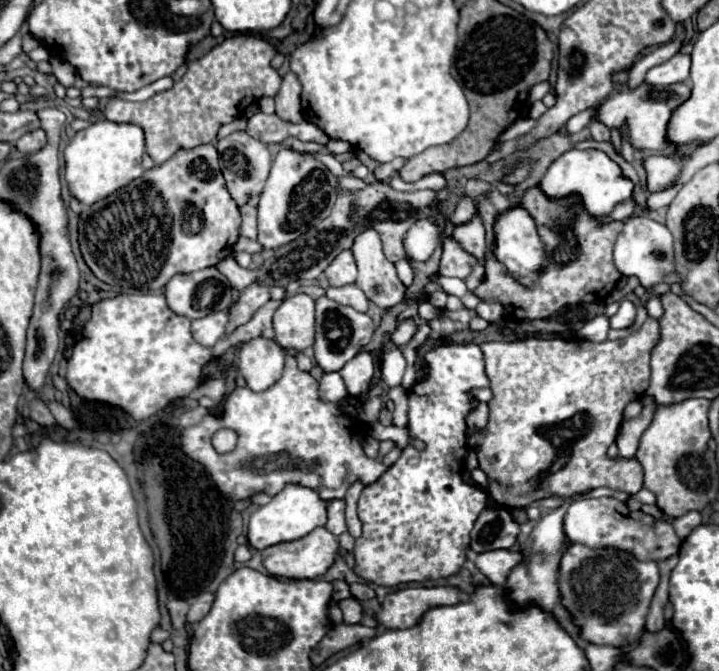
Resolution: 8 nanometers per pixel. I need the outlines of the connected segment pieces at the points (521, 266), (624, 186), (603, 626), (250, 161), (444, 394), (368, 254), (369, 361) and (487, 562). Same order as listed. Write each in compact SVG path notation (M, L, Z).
M514 206L514 208L508 208L506 212L502 212L498 218L496 218L496 226L494 226L494 234L496 234L496 256L498 260L502 260L510 274L520 280L524 286L532 286L534 282L534 274L542 268L546 268L546 258L544 258L544 248L542 248L542 242L538 240L538 232L532 224L532 216L520 208L520 206Z
M570 150L562 154L546 172L546 176L540 180L542 190L548 196L560 198L568 196L570 192L578 192L582 196L582 202L586 204L586 210L592 216L604 216L614 210L616 204L628 200L634 190L634 182L622 176L622 168L608 158L602 150Z
M570 544L562 556L560 592L562 604L582 626L582 638L592 644L632 644L642 638L646 614L658 586L658 564L634 560L628 552L594 550Z
M234 132L234 134L218 140L216 150L220 154L220 170L226 178L226 188L230 192L230 196L236 200L236 204L242 206L252 196L258 196L266 184L270 164L272 164L272 158L270 158L266 144L260 140L254 140L246 132Z
M470 342L470 344L442 344L442 346L436 346L436 348L432 348L430 352L426 352L424 362L426 362L426 376L424 376L422 380L418 380L418 382L408 390L408 426L406 426L406 430L408 430L408 434L410 434L412 440L422 440L422 442L426 444L426 450L420 452L420 450L416 450L412 444L408 444L408 446L402 450L400 458L398 458L398 460L396 460L374 484L364 486L364 490L362 490L362 494L360 494L360 500L358 500L358 518L360 518L360 522L362 522L362 536L356 538L356 542L354 542L354 552L352 552L352 554L354 554L356 564L354 564L352 572L358 574L362 580L372 582L372 584L380 584L380 586L398 586L398 584L406 584L406 582L436 580L436 578L444 578L444 576L456 574L456 572L462 568L462 564L466 562L468 552L470 552L470 530L472 530L472 526L474 526L478 514L480 514L480 512L486 508L486 504L488 504L488 492L482 490L480 486L476 486L476 484L472 484L472 482L468 484L468 482L464 480L464 458L466 458L466 454L468 454L468 438L466 438L466 430L468 430L468 428L466 428L466 416L478 406L478 400L476 400L476 396L472 394L472 390L476 390L476 388L488 388L488 386L490 386L490 380L488 380L488 376L486 376L486 372L484 372L484 356L482 356L482 350L480 350L478 344L472 344L472 342Z
M366 230L352 246L352 254L358 266L356 286L380 308L392 308L404 302L406 286L396 274L392 262L382 252L382 240L378 232Z
M360 352L338 374L342 376L350 396L364 398L370 392L374 372L376 372L376 368L374 368L372 354L370 352Z
M516 550L482 552L476 554L474 564L492 584L504 584L514 564L518 564L518 552Z

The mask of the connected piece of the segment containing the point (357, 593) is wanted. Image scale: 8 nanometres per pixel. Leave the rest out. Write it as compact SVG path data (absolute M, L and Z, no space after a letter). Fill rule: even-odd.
M350 584L350 592L356 600L370 600L374 598L374 590L368 584Z

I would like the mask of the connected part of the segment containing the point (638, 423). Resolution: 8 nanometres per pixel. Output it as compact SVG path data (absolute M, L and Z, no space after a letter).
M642 396L640 404L642 404L640 416L636 416L632 420L624 420L622 426L620 426L620 434L618 434L618 440L616 440L620 456L634 456L636 454L640 436L650 426L652 416L656 412L656 402L654 402L652 396Z

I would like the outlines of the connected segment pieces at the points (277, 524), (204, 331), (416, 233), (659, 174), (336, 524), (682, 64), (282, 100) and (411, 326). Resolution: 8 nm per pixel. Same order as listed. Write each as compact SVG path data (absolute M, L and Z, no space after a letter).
M286 484L268 504L260 506L252 514L248 524L248 542L256 550L262 550L278 542L298 540L324 524L326 524L326 500L322 500L314 488L300 484Z
M212 312L210 316L204 316L192 322L192 336L198 344L212 348L224 336L226 322L228 322L226 312Z
M418 220L404 236L404 250L410 260L424 262L438 244L438 228L432 220Z
M648 156L644 166L648 172L648 190L658 192L676 180L682 160L674 156Z
M330 500L328 502L328 524L326 524L326 528L334 536L340 536L342 532L346 532L344 508L346 508L346 500Z
M676 54L668 62L648 70L644 82L646 84L664 84L664 86L684 82L690 76L690 64L692 64L690 54Z
M288 72L282 78L282 88L276 94L276 114L286 122L304 122L304 116L300 112L300 84L294 72Z
M408 318L408 320L404 320L404 322L392 332L392 340L394 340L398 346L404 346L406 342L410 342L410 338L412 338L416 332L418 332L418 326L414 324L412 318Z

